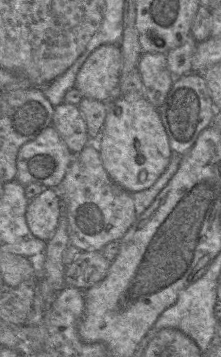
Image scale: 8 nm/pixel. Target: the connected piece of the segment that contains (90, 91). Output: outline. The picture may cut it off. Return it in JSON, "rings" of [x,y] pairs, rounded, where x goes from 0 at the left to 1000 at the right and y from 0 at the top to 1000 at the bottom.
{"rings":[[[471,123],[434,134],[357,193],[339,244],[376,275],[462,286],[543,272],[538,230],[557,160],[538,126]]]}

